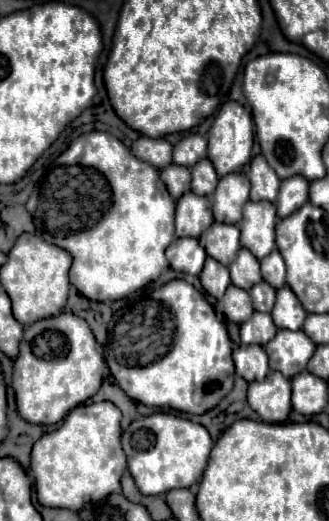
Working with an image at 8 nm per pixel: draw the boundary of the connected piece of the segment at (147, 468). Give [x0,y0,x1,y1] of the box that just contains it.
[122,413,212,495]

